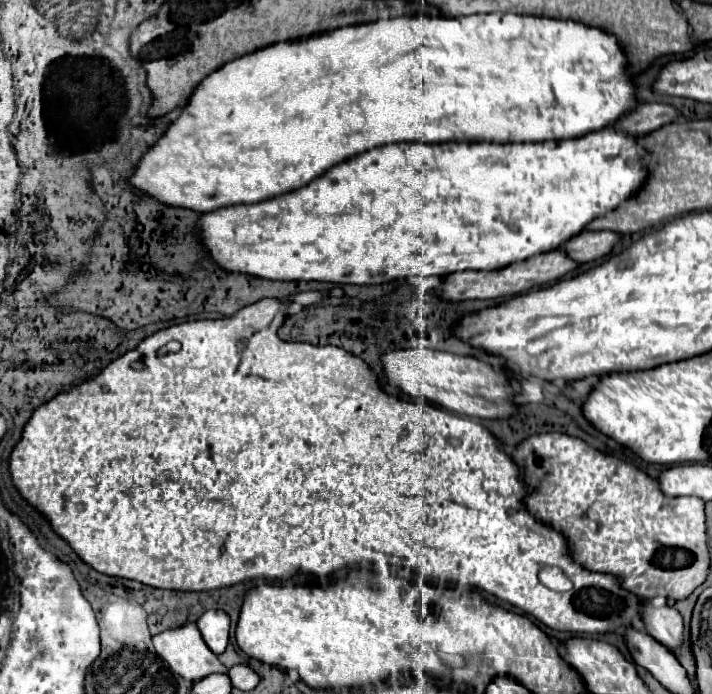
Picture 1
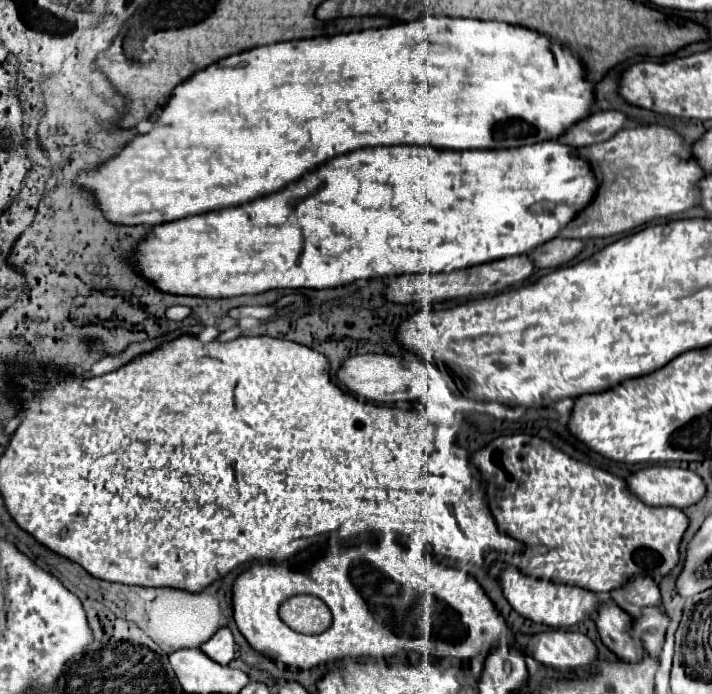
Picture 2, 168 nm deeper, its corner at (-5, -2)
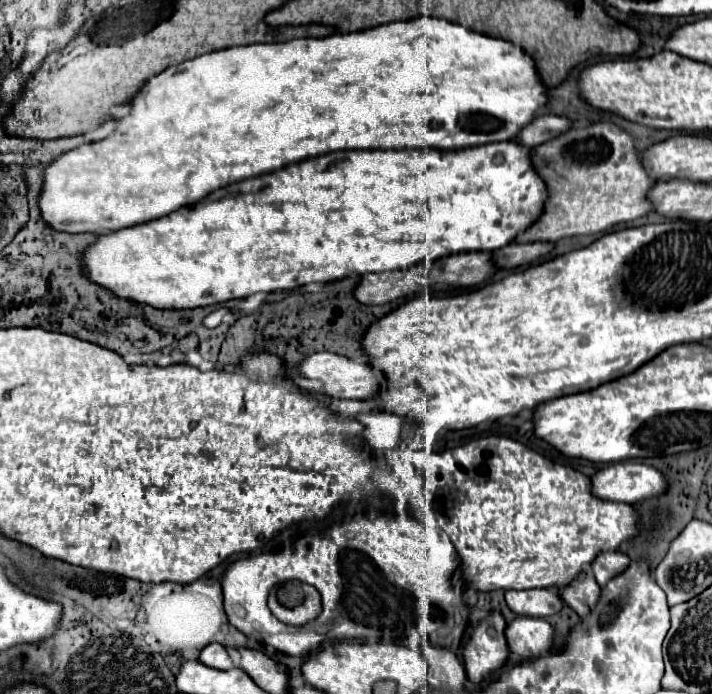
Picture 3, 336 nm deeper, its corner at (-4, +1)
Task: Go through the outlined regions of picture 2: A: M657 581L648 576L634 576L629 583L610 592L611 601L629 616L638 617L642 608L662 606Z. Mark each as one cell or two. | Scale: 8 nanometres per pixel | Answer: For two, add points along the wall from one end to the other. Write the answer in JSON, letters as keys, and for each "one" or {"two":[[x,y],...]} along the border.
{"A":"one"}

